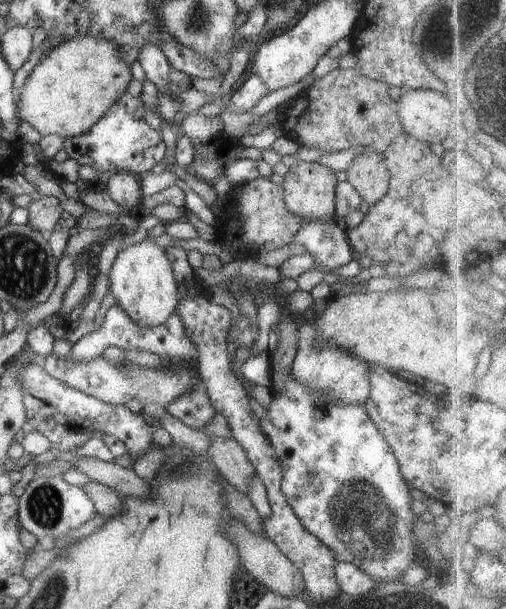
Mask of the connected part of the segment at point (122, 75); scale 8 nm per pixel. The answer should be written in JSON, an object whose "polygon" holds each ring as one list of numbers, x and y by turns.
{"polygon":[[78,36,59,43,35,68,18,78,16,87,21,88,17,100,21,120,33,126,37,135,57,135,70,139,87,132,124,95,133,79,131,65,120,57,120,48,102,36]]}

